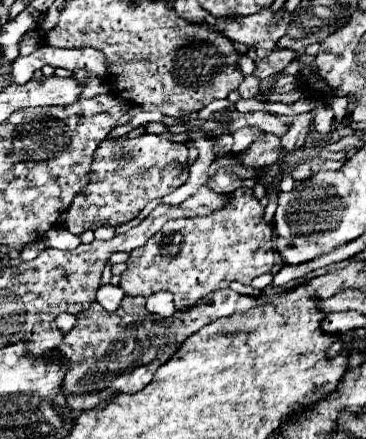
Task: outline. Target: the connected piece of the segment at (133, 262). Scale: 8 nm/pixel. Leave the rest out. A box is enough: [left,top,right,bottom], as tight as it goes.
[121,188,273,308]

